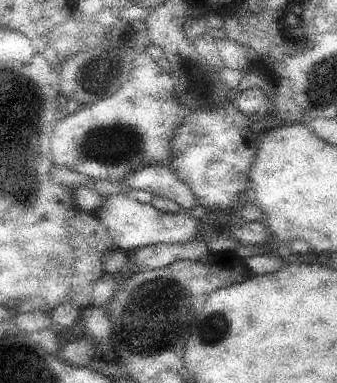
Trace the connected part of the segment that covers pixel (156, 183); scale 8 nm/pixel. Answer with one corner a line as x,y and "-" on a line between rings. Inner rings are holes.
148,164
144,168
136,168
136,172
130,172
124,178
120,188
152,192
154,196
162,196
176,202
184,210
194,208
198,204
188,190
188,184
178,180
174,170
164,164

